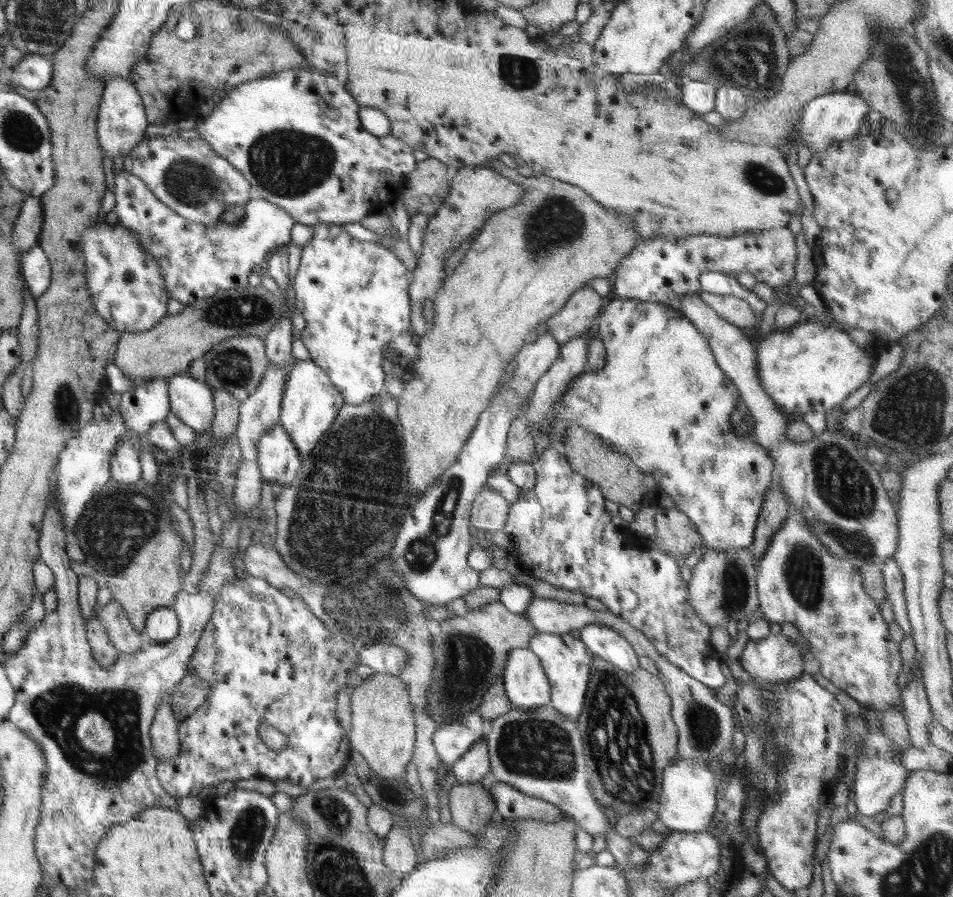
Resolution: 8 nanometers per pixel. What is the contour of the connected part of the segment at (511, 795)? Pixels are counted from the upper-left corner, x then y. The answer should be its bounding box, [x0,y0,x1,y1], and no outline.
[485,778,567,822]

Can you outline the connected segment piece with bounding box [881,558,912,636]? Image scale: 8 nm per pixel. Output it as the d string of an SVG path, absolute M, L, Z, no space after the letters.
M893 558L886 559L881 566L884 576L885 596L889 598L894 612L894 621L905 635L912 636L912 626L908 620L906 596L904 596L904 576L898 568L898 563Z

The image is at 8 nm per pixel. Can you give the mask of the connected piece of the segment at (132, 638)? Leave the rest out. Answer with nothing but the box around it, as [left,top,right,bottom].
[96,599,142,653]

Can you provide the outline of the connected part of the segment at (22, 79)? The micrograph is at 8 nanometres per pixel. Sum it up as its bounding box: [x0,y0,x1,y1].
[13,53,52,90]

